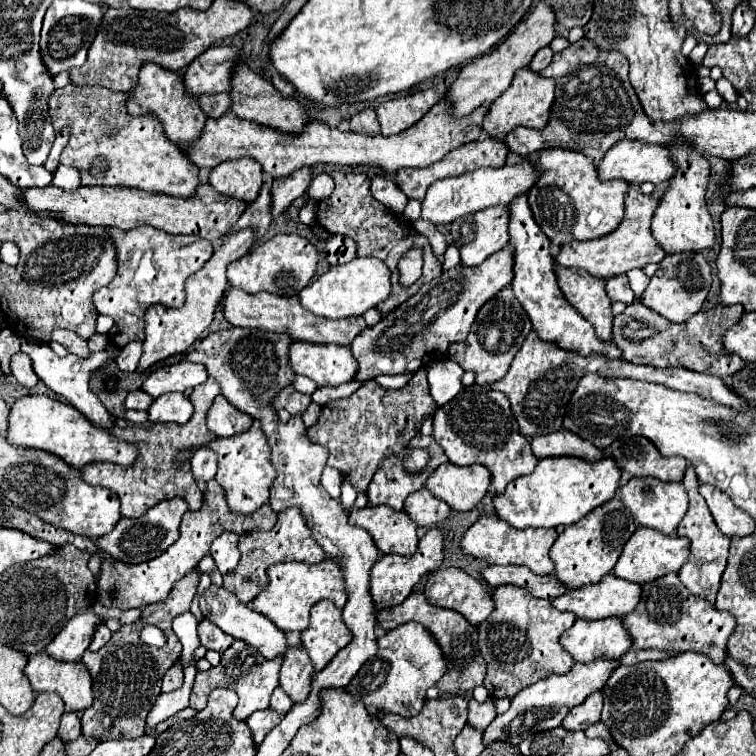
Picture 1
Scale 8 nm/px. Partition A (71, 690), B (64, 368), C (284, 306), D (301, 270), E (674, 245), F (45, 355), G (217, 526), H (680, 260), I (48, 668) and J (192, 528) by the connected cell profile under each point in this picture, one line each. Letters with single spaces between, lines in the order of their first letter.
A I
B F
C
D
E
G J
H

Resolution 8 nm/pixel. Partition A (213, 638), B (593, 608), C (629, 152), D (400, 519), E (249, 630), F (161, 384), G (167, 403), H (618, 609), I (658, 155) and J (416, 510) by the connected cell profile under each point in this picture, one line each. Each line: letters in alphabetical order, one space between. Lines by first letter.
A
B H
C I
D
E
F
G
J

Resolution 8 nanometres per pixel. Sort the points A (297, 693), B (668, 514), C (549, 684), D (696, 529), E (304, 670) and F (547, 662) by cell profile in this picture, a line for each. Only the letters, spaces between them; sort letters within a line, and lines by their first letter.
A E
B
C
D
F

